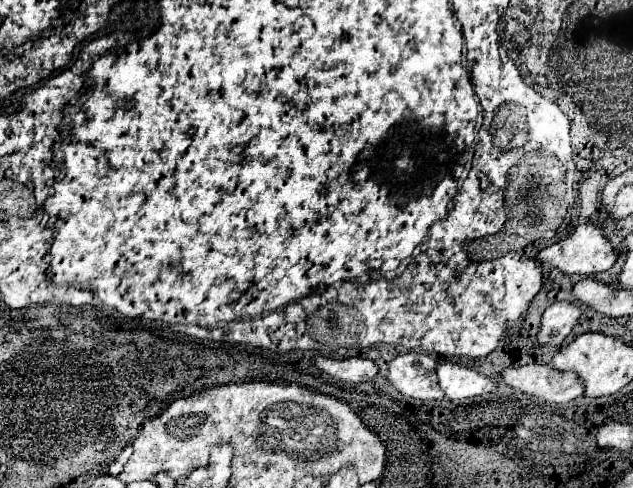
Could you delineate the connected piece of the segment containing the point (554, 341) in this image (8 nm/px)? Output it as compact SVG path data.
M554 302L546 308L542 326L538 332L538 342L548 346L560 346L564 338L572 332L580 316L584 314L584 308L574 302Z

